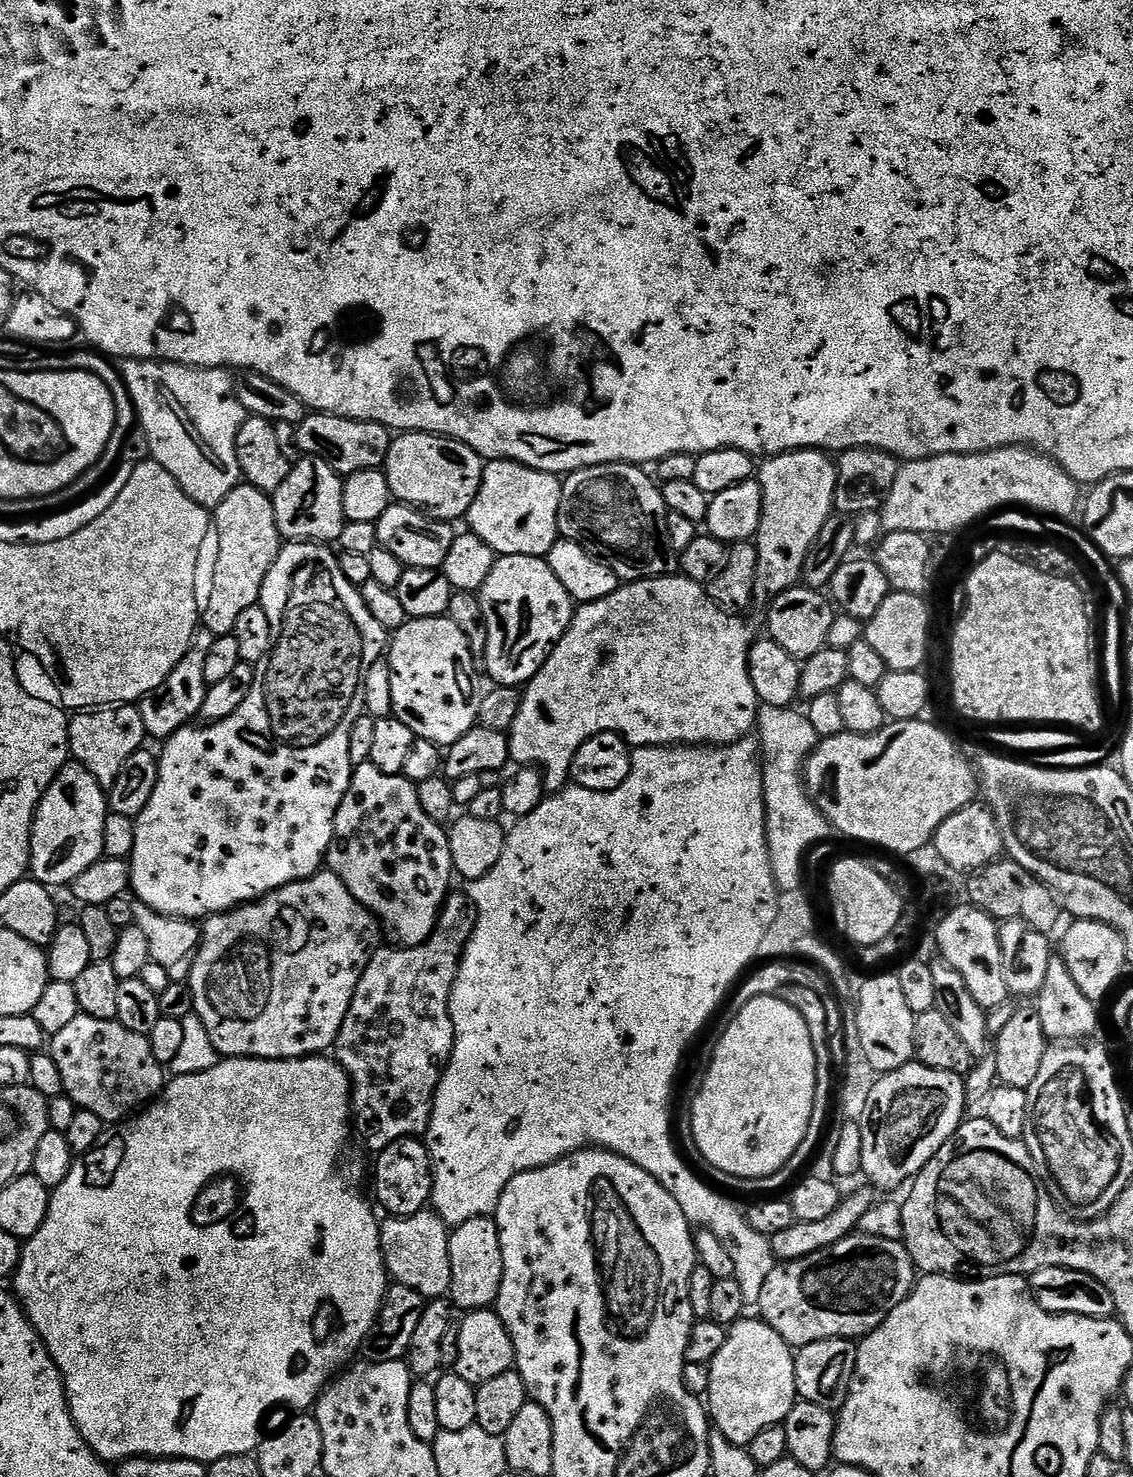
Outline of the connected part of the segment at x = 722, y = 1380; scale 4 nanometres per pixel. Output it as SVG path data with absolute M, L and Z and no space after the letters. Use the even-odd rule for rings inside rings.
M741 1318L728 1328L726 1346L710 1365L706 1411L715 1431L732 1444L747 1446L762 1430L783 1424L798 1402L793 1349L763 1319Z

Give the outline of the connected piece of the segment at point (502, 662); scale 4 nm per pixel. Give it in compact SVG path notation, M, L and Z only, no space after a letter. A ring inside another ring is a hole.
M502 556L494 562L494 570L490 570L486 582L480 587L480 605L482 618L486 622L486 654L482 668L488 671L493 685L502 688L520 688L527 685L540 672L540 668L548 661L557 642L568 632L574 611L574 601L558 582L554 570L550 570L547 559L543 556Z

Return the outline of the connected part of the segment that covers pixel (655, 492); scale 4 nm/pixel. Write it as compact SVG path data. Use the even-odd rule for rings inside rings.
M599 464L579 468L563 481L562 502L558 506L558 530L560 536L570 542L578 542L594 558L598 558L621 582L653 580L659 576L670 576L677 571L677 553L670 550L666 534L668 508L660 493L657 481L648 476L643 467L634 464Z

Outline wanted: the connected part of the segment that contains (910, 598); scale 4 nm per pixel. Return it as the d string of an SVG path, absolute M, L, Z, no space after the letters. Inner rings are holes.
M889 591L886 602L878 606L878 614L866 621L866 639L891 671L918 672L925 667L923 664L928 656L928 631L932 628L932 616L928 613L928 604L924 599L923 595Z

